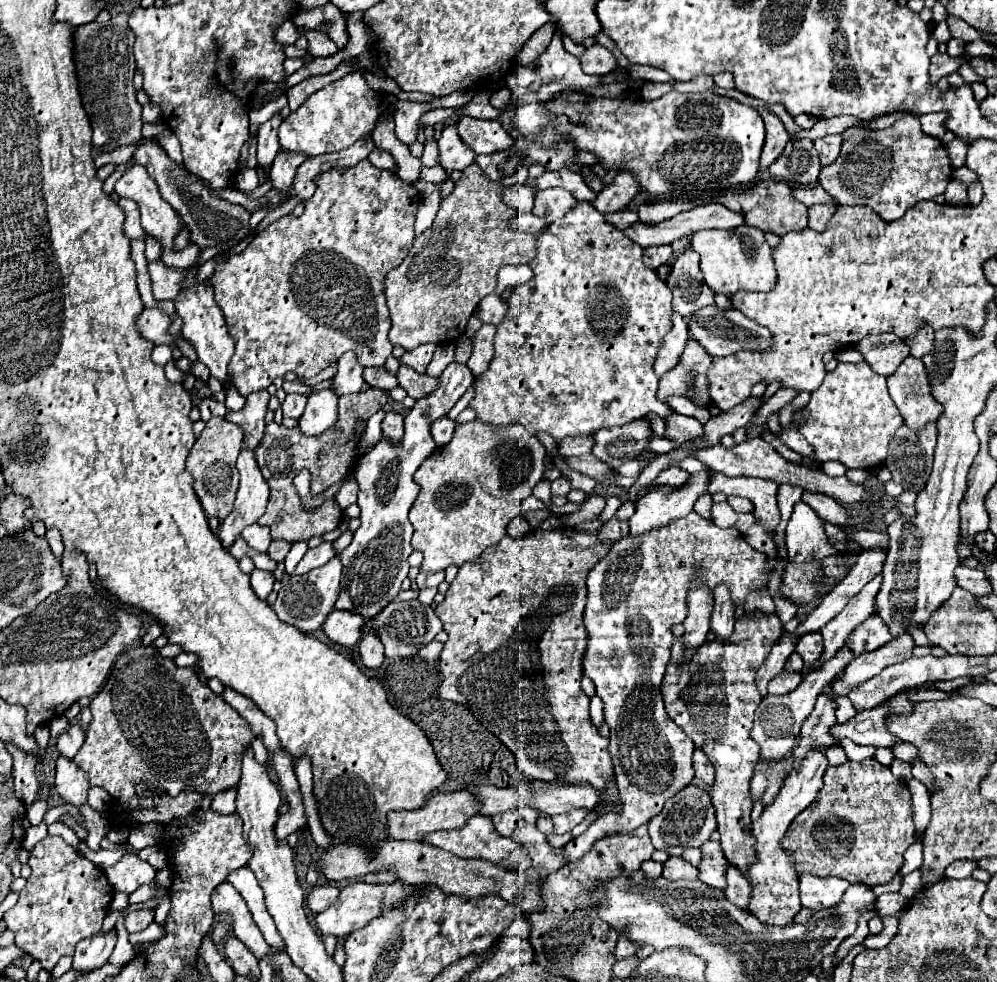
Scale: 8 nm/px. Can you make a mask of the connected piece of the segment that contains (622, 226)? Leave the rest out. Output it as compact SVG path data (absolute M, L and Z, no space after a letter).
M620 210L620 212L612 212L612 214L606 214L606 220L616 226L618 230L626 230L628 226L632 226L636 220L638 220L638 214L632 212L632 210Z

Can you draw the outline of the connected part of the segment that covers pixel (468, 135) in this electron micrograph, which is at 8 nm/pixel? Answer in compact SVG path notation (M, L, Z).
M464 116L458 122L458 136L474 154L492 154L512 146L512 136L500 126L498 120L480 120Z

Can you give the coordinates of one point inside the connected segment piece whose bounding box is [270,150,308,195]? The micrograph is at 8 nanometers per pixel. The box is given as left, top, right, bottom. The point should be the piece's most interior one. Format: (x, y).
(284, 167)

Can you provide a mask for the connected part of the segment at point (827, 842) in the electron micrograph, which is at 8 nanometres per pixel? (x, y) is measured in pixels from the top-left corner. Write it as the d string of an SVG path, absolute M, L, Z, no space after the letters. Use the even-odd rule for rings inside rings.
M866 758L862 762L846 762L842 766L828 766L824 774L824 786L820 788L816 800L812 806L808 806L808 810L802 810L802 814L794 818L780 844L790 854L790 860L798 872L804 870L822 878L836 876L848 880L850 884L886 884L898 874L904 864L906 848L916 840L912 814L914 810L908 786L896 780L888 766L882 766L874 758Z

